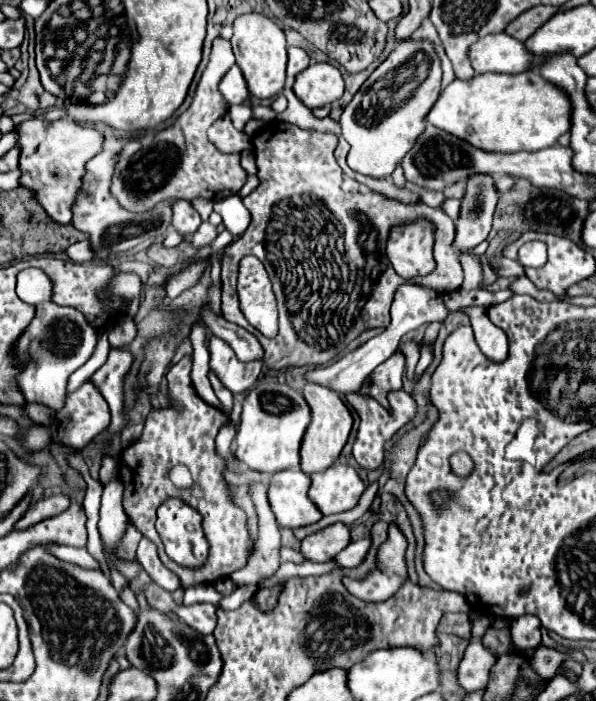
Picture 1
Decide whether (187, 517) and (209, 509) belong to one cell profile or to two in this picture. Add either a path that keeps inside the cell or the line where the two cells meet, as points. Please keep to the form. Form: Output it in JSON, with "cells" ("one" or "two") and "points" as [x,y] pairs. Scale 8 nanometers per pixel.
{"cells":"two","points":[[208,552],[209,543],[203,532],[202,516],[185,501],[182,501],[182,499],[171,498],[160,505],[155,522]]}

